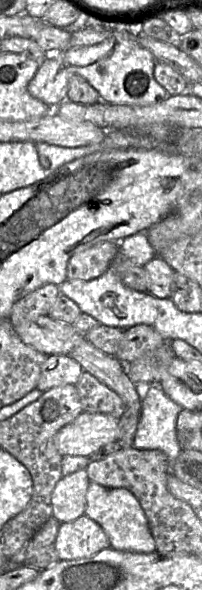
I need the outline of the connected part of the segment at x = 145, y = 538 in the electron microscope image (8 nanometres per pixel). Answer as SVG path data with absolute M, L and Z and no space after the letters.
M90 482L86 494L84 515L102 527L108 536L110 548L145 554L156 551L146 515L137 498L129 490L125 488L106 488L95 482Z

